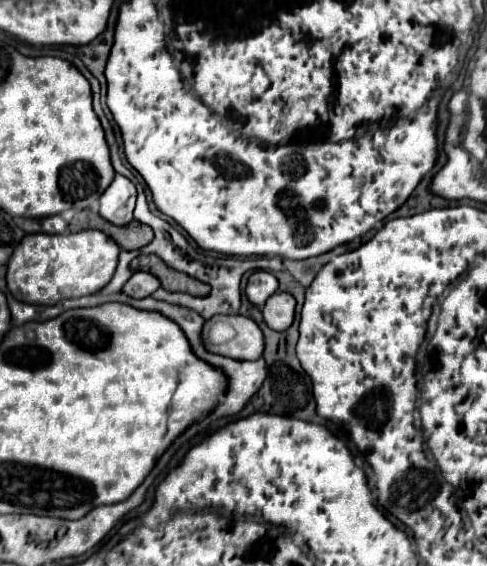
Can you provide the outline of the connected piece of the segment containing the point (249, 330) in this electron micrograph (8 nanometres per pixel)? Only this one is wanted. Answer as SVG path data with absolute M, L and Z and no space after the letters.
M217 315L205 321L201 337L209 351L239 361L257 361L265 351L259 325L243 315Z

